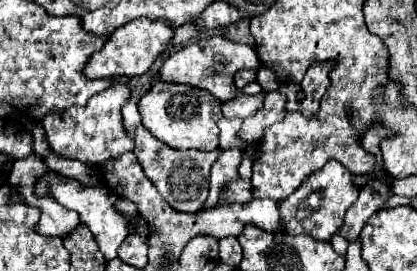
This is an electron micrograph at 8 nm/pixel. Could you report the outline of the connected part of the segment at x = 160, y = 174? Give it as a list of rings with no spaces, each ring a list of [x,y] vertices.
[[[129,100],[123,106],[123,122],[129,132],[129,136],[135,140],[135,156],[139,164],[143,166],[145,176],[157,186],[161,196],[169,202],[171,208],[177,212],[189,212],[197,214],[205,210],[205,198],[209,194],[209,170],[211,164],[219,158],[219,150],[213,152],[199,152],[199,150],[171,150],[163,142],[157,142],[145,126],[141,126],[141,116],[137,112],[137,102]]]

